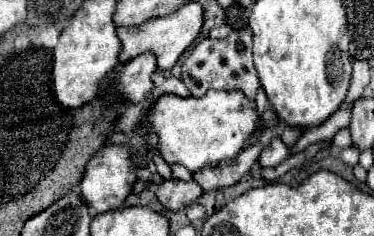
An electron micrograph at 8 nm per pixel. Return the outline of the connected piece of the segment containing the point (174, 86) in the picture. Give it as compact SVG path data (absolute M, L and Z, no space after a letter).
M156 72L152 76L152 82L154 82L154 90L152 90L152 102L156 102L160 96L166 96L166 94L174 94L174 96L180 96L180 98L186 98L190 96L190 90L186 88L186 84L182 84L182 80L170 76L170 74L160 74Z

